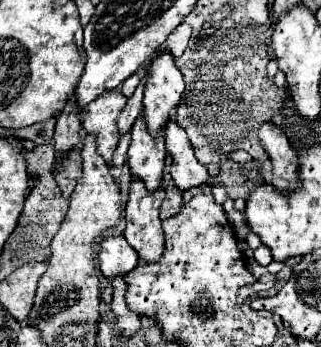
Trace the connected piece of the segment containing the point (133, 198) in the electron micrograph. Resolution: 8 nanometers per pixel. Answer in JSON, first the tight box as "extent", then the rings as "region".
{"extent":[125,179,165,263],"region":[[[133,179],[129,189],[129,203],[125,209],[127,243],[139,253],[139,259],[145,263],[157,263],[163,257],[165,241],[159,219],[159,207],[165,199],[165,191],[147,193],[143,181]]]}

